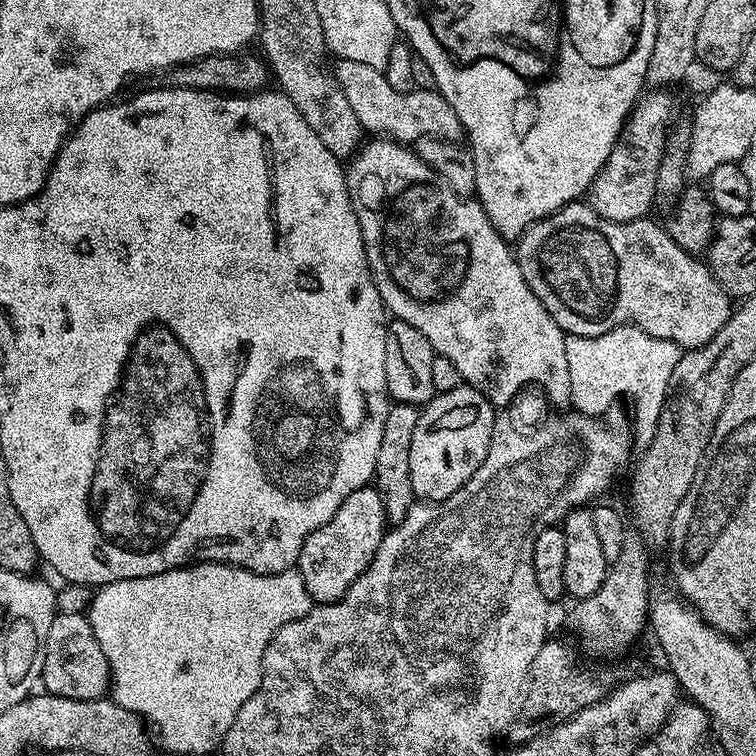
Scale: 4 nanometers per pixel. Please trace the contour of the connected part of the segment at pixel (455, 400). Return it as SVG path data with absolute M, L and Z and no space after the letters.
M457 386L428 401L418 418L418 426L414 426L414 439L410 441L410 482L417 501L450 498L475 474L490 450L496 413L493 401L471 386Z

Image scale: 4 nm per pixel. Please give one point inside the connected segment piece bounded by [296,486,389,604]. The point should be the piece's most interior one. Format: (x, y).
(333, 557)

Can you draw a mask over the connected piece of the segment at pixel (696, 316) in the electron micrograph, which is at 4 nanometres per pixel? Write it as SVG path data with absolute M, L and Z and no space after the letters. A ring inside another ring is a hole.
M573 202L527 228L518 247L520 269L530 290L568 336L601 336L618 326L631 326L691 350L710 342L734 311L730 294L717 282L711 267L693 253L682 250L670 238L667 227L659 228L652 218L619 224L602 218L586 202Z

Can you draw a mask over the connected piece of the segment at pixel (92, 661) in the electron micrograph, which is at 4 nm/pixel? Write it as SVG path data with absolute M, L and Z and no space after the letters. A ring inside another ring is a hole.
M57 611L54 622L50 622L50 634L42 649L42 688L45 693L74 698L75 700L98 700L107 697L112 682L112 671L106 654L102 654L102 646L98 646L98 638L94 638L94 630L90 626L87 615L80 612Z

